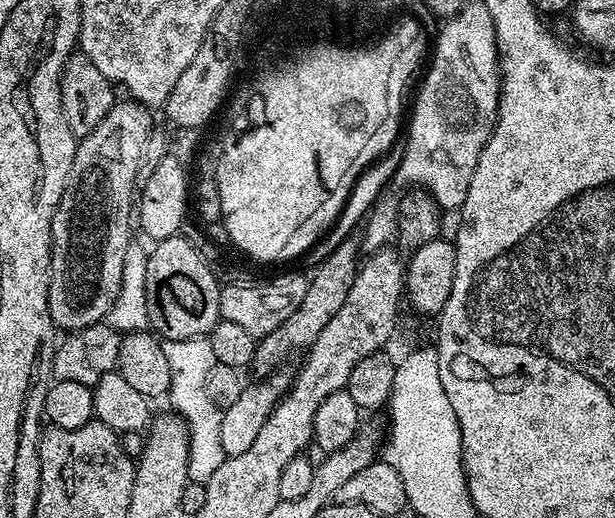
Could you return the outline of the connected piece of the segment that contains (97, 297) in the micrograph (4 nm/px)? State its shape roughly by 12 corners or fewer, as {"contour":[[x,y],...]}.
{"contour":[[154,113],[80,137],[51,222],[49,309],[102,323],[123,286]]}

